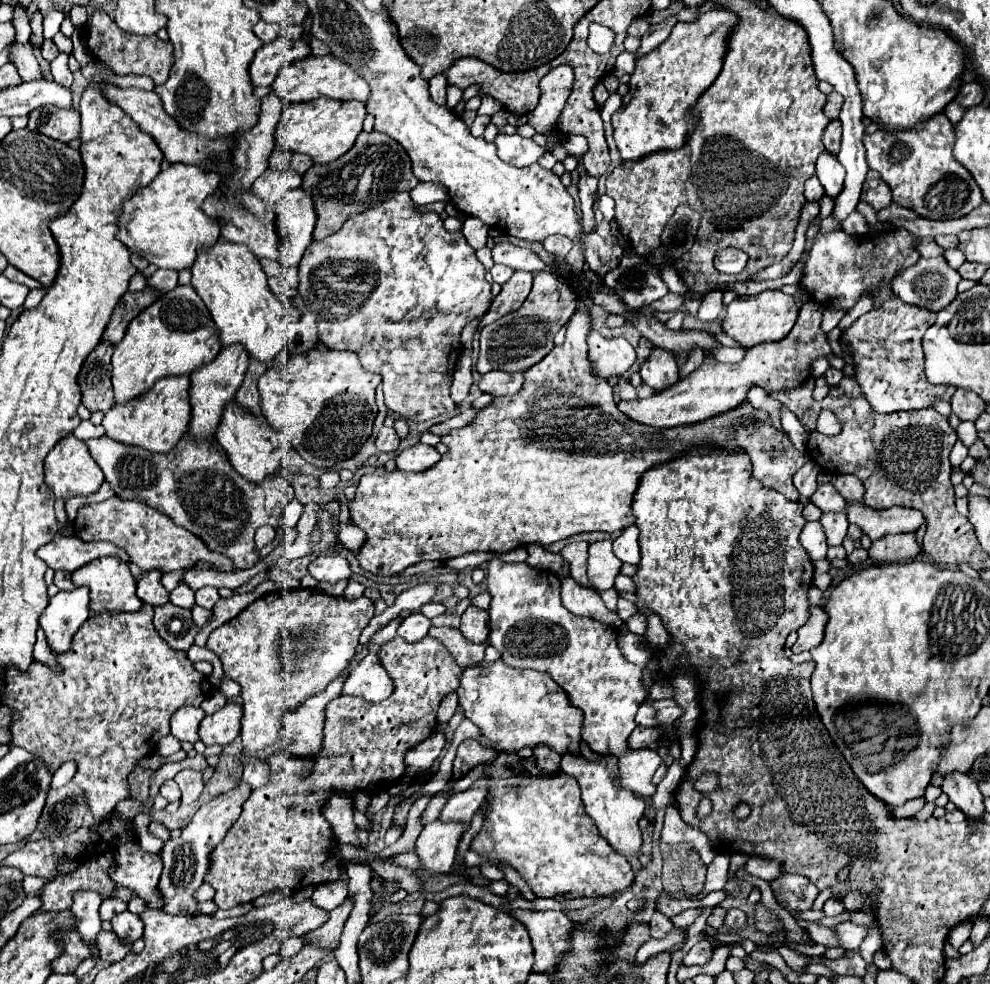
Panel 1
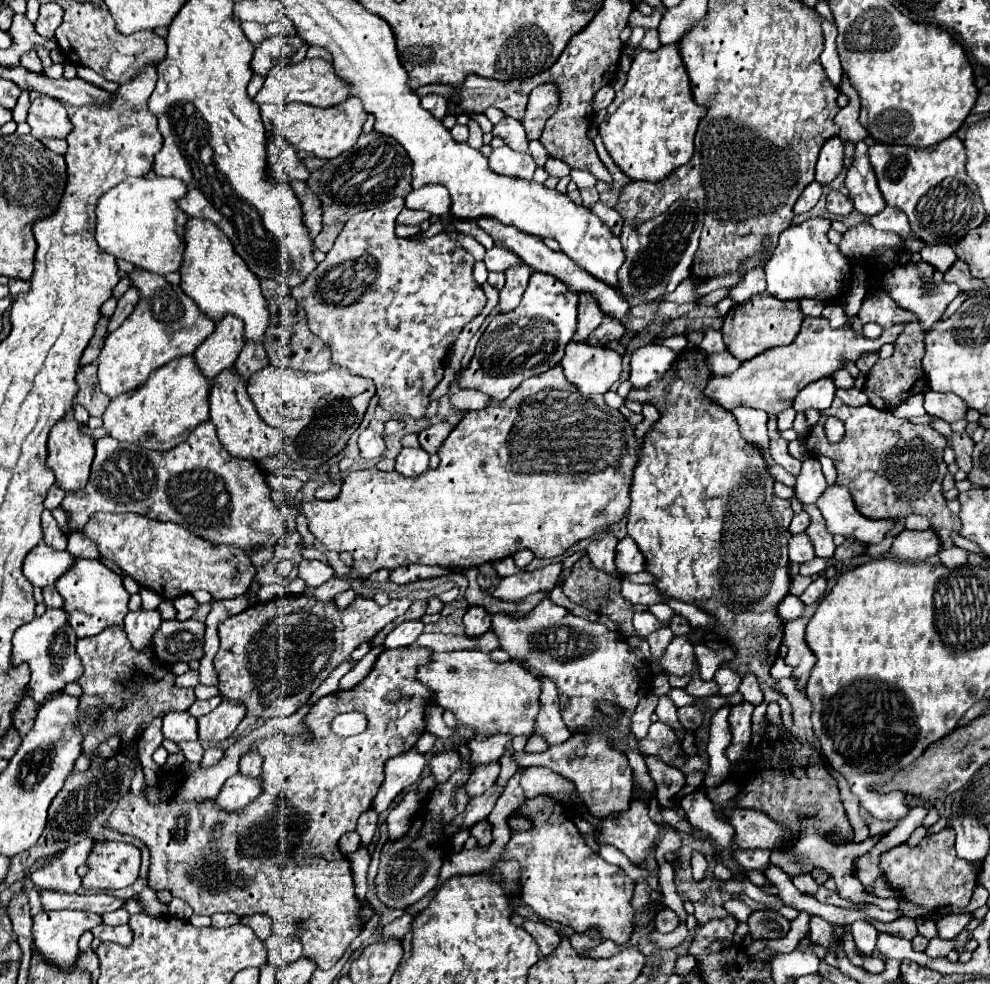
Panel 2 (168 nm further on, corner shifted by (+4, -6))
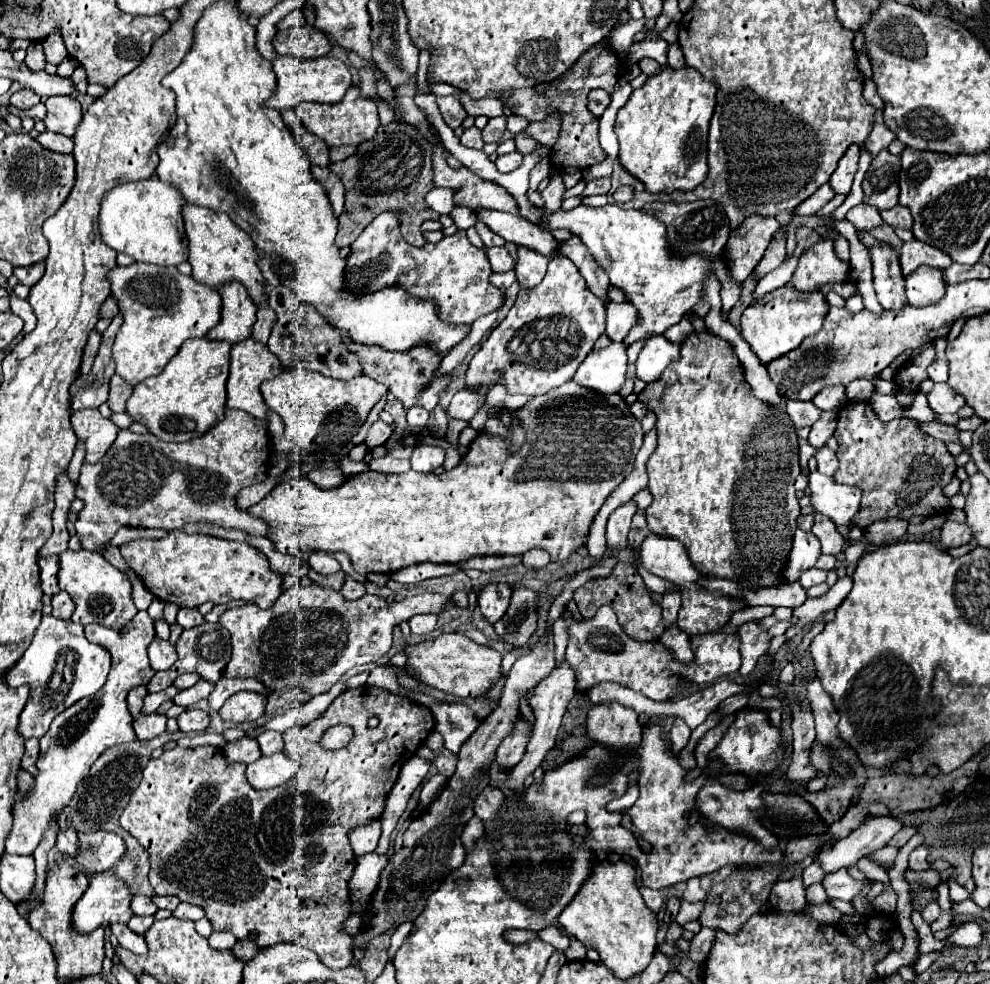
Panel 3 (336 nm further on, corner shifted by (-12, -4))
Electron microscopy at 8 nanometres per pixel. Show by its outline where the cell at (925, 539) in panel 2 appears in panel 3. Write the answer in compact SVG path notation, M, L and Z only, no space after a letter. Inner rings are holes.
M946 522L940 530L940 548L942 550L950 550L950 548L958 548L962 544L968 544L972 540L972 532L968 528L968 524L958 524L958 522Z

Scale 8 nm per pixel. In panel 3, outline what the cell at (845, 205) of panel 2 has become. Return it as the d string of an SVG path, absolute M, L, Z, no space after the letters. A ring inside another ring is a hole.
M858 204L858 206L854 206L846 214L846 220L850 220L856 226L856 230L870 230L870 228L876 228L876 226L882 224L880 212L876 208L872 208L870 204Z

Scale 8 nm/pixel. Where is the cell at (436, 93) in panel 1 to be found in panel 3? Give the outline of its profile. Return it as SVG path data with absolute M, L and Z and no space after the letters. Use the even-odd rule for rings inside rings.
M438 96L436 104L438 104L440 114L444 116L446 124L448 124L450 128L454 128L454 130L456 130L456 128L462 124L462 120L468 116L466 110L462 108L462 104L460 104L454 96Z

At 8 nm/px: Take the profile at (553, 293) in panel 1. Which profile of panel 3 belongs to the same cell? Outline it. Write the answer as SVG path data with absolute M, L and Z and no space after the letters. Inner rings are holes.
M556 256L548 264L548 272L540 286L532 290L520 290L516 304L508 312L508 316L490 332L488 340L482 342L482 348L474 354L470 368L466 372L468 388L490 388L494 384L504 384L508 394L524 394L524 396L540 396L572 380L576 368L594 348L594 342L606 328L606 306L600 298L596 298L590 288L584 284L578 268L564 256Z

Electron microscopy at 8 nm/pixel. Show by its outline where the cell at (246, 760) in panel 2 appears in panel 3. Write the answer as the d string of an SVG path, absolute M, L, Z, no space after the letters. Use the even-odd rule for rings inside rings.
M266 730L256 740L258 740L260 750L262 750L264 756L270 756L270 754L276 754L276 752L282 752L284 750L284 740L282 740L282 734L280 732Z

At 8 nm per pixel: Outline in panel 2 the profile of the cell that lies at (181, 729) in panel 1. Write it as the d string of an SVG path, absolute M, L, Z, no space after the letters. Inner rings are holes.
M168 712L162 720L162 734L172 742L198 740L196 718L188 712Z

